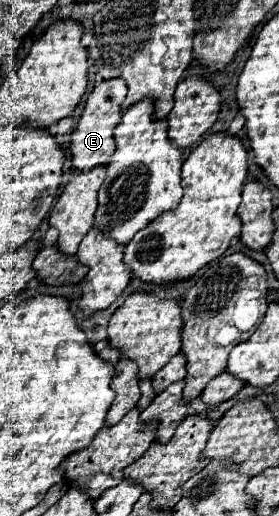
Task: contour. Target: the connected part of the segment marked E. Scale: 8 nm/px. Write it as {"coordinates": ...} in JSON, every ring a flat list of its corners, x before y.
{"coordinates":[[110,79,102,81,94,91,90,93,86,107,78,119,78,125,72,131,70,141,70,153,72,153,72,169,78,171,90,171,90,167,106,165,110,155,114,153,114,129,122,119,120,103,126,97,126,83,122,79]]}

